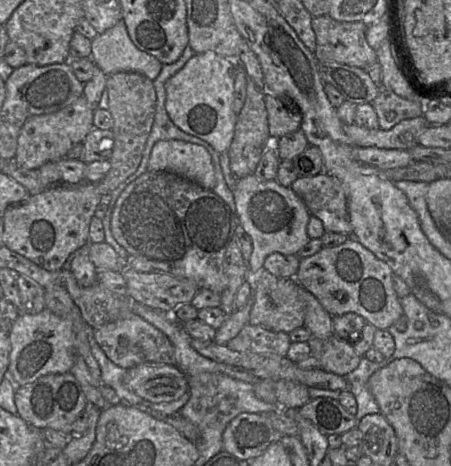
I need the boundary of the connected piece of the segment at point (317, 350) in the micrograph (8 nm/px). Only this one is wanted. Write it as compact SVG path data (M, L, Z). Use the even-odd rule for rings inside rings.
M335 335L327 339L318 339L311 336L307 341L310 355L320 363L320 369L345 377L355 370L361 360L352 344Z

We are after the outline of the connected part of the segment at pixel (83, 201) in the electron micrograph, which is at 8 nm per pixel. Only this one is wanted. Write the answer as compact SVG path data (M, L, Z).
M89 181L75 185L61 183L8 207L1 214L3 245L48 271L62 269L70 254L90 242L90 222L102 197L96 184Z

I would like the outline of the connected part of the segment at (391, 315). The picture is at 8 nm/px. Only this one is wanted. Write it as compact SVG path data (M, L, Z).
M354 237L334 247L323 247L312 256L302 258L296 281L311 292L331 316L356 313L368 324L386 330L403 315L403 309L393 286L393 272L382 260Z

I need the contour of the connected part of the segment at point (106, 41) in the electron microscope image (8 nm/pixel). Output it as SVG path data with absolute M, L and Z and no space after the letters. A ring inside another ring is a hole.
M123 20L92 39L90 58L106 75L137 72L152 81L159 75L163 65L133 44Z

